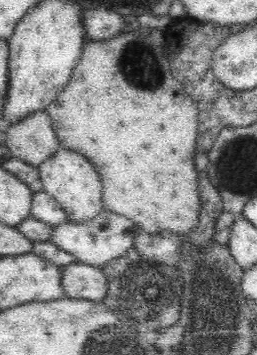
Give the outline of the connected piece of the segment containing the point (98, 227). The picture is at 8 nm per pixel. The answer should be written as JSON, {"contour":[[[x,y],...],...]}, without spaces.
{"contour":[[[105,211],[84,223],[65,221],[55,225],[51,230],[49,241],[73,255],[75,262],[99,267],[125,254],[129,248],[133,247],[133,230],[136,228],[137,226],[129,220],[129,217]]]}

